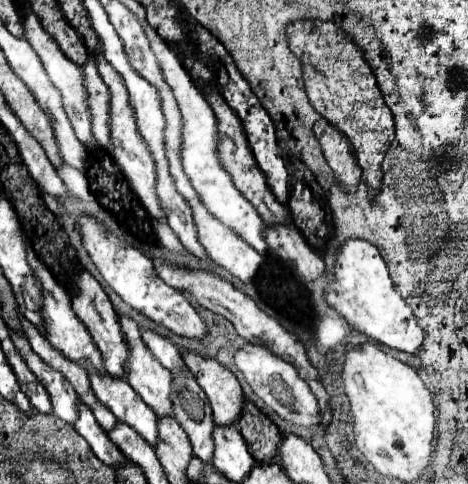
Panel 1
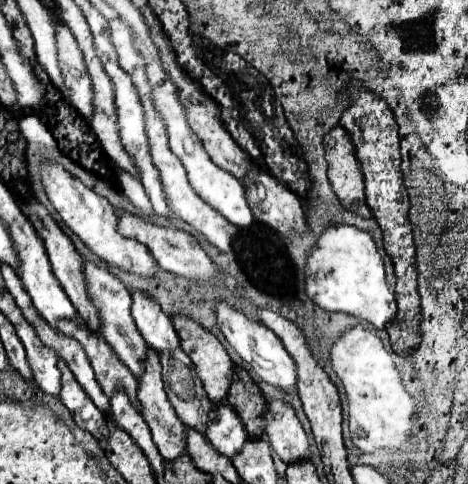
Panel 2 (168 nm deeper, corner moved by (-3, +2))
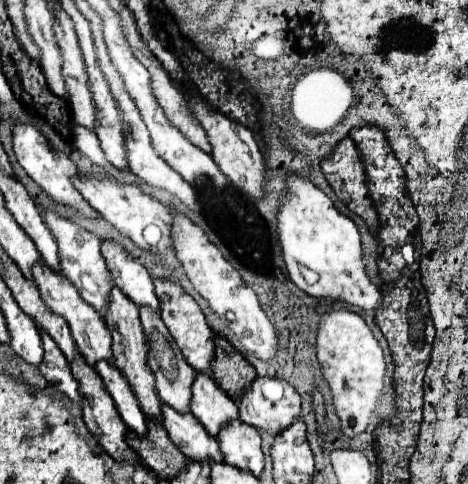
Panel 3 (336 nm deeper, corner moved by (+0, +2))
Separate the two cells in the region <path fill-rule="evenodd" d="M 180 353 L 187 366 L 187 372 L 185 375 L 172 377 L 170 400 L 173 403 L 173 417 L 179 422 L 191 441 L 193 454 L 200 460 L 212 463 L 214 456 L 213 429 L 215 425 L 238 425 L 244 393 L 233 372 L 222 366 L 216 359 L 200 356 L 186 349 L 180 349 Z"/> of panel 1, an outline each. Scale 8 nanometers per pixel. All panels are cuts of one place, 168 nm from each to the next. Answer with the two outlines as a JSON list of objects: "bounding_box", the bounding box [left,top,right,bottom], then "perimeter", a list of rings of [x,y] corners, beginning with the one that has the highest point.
[{"bounding_box":[180,349,244,426],"perimeter":[[[180,349],[180,353],[187,369],[195,375],[197,383],[205,391],[205,395],[209,399],[215,424],[221,426],[237,426],[238,417],[241,414],[244,402],[244,393],[233,372],[229,371],[225,366],[222,366],[216,359],[200,356],[191,350]]]},{"bounding_box":[171,369,216,463],"perimeter":[[[189,369],[185,375],[172,377],[171,388],[173,417],[191,441],[193,454],[200,460],[212,463],[212,432],[216,424],[205,391],[201,389],[195,375]]]}]

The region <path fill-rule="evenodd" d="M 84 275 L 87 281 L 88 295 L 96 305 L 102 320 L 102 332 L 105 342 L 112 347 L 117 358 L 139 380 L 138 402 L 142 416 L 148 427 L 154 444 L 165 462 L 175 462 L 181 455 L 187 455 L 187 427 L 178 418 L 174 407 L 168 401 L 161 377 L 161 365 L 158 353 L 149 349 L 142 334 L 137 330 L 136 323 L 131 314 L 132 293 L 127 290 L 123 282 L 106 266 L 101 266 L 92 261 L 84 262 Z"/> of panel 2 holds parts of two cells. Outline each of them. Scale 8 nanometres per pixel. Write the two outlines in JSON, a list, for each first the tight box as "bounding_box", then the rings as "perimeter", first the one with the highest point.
[{"bounding_box":[84,261,149,381],"perimeter":[[[85,261],[84,275],[87,281],[88,295],[92,303],[96,305],[102,320],[101,336],[112,347],[120,362],[140,381],[146,370],[149,346],[142,338],[142,334],[137,330],[135,321],[133,321],[131,314],[132,293],[106,266],[97,265],[92,261]]]},{"bounding_box":[138,349,187,462],"perimeter":[[[149,349],[149,354],[147,355],[147,365],[146,370],[143,374],[143,378],[139,381],[138,390],[138,402],[142,416],[148,427],[150,428],[150,433],[152,433],[152,438],[154,444],[158,447],[158,450],[165,462],[175,462],[177,458],[181,455],[187,455],[187,427],[182,423],[180,418],[178,418],[174,407],[168,401],[166,391],[164,390],[164,384],[161,377],[161,365],[158,353],[155,350]]]}]

